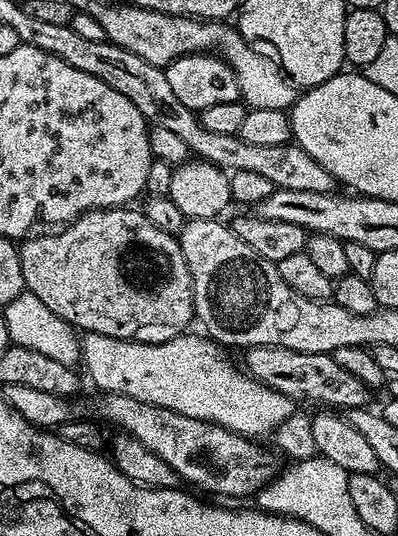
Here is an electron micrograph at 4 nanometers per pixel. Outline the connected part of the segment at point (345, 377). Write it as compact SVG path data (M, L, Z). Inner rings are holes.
M253 345L245 353L244 365L251 376L293 399L309 397L312 401L325 401L328 407L360 407L370 394L362 379L340 367L330 353L294 351L281 345Z

